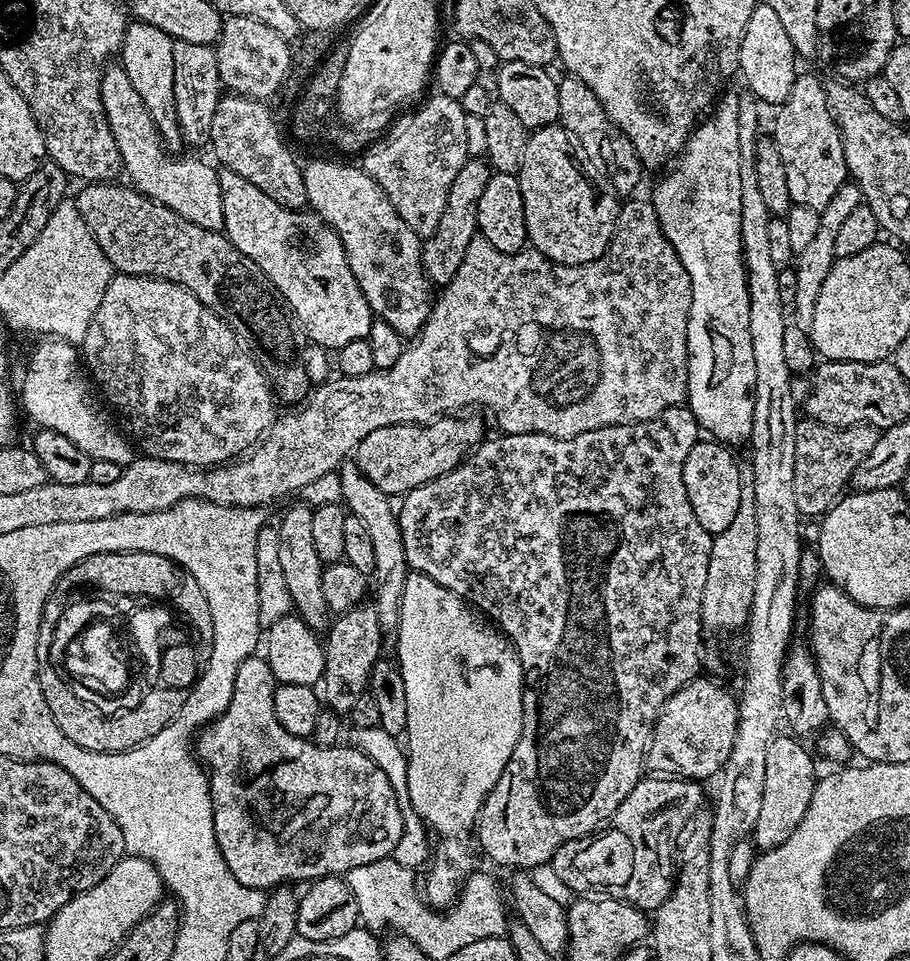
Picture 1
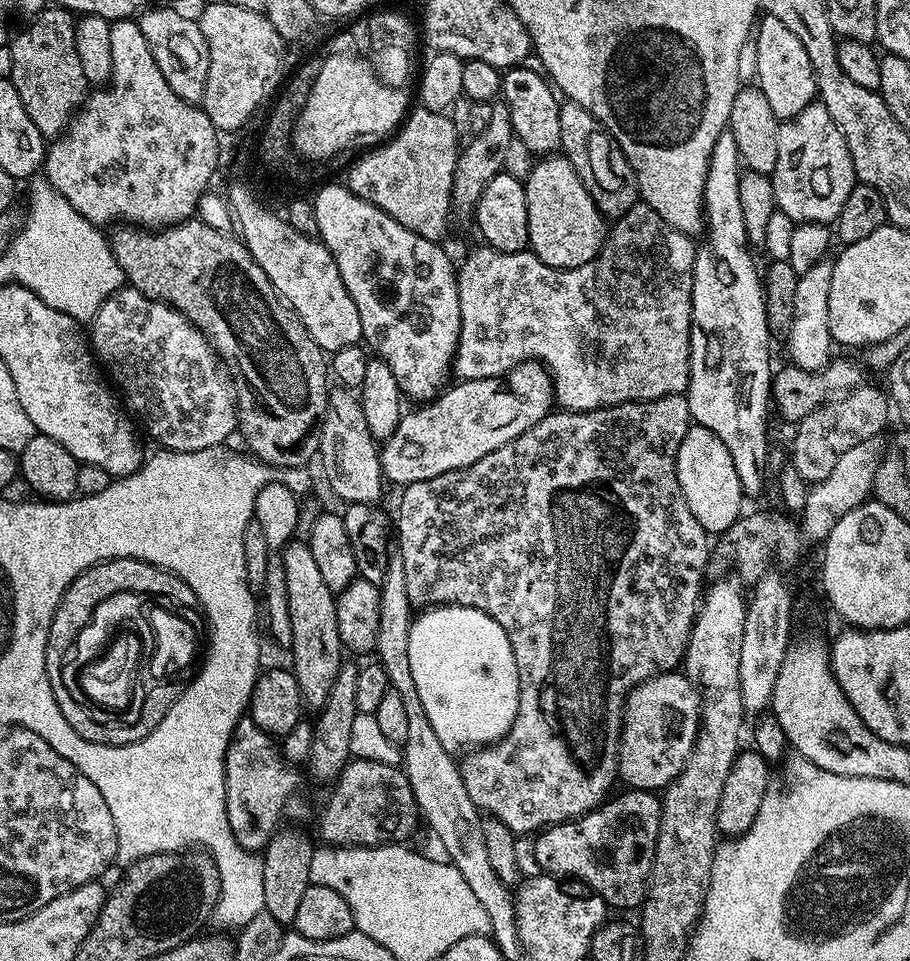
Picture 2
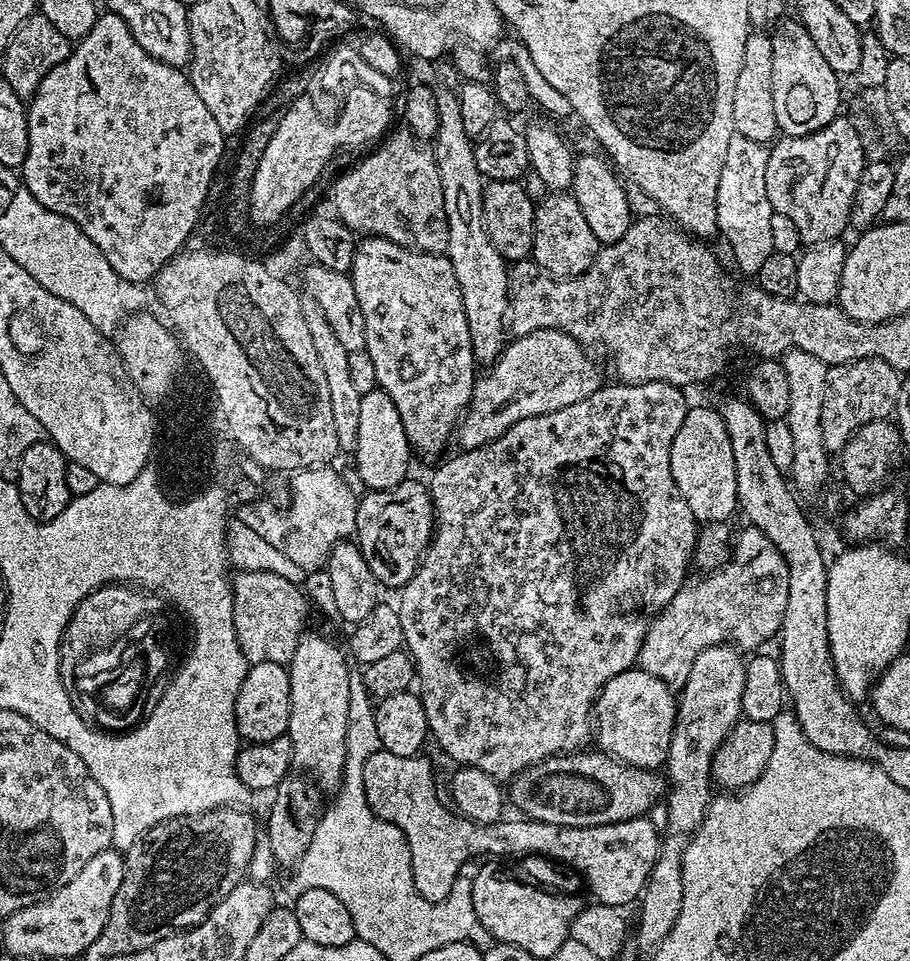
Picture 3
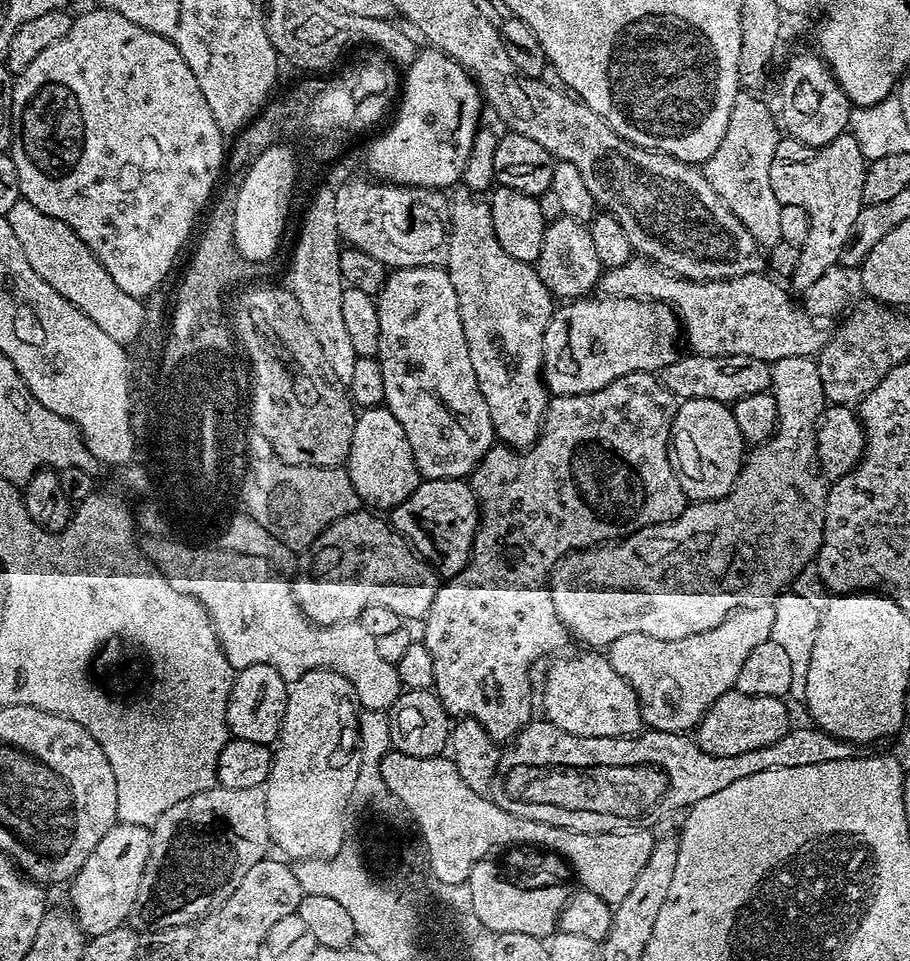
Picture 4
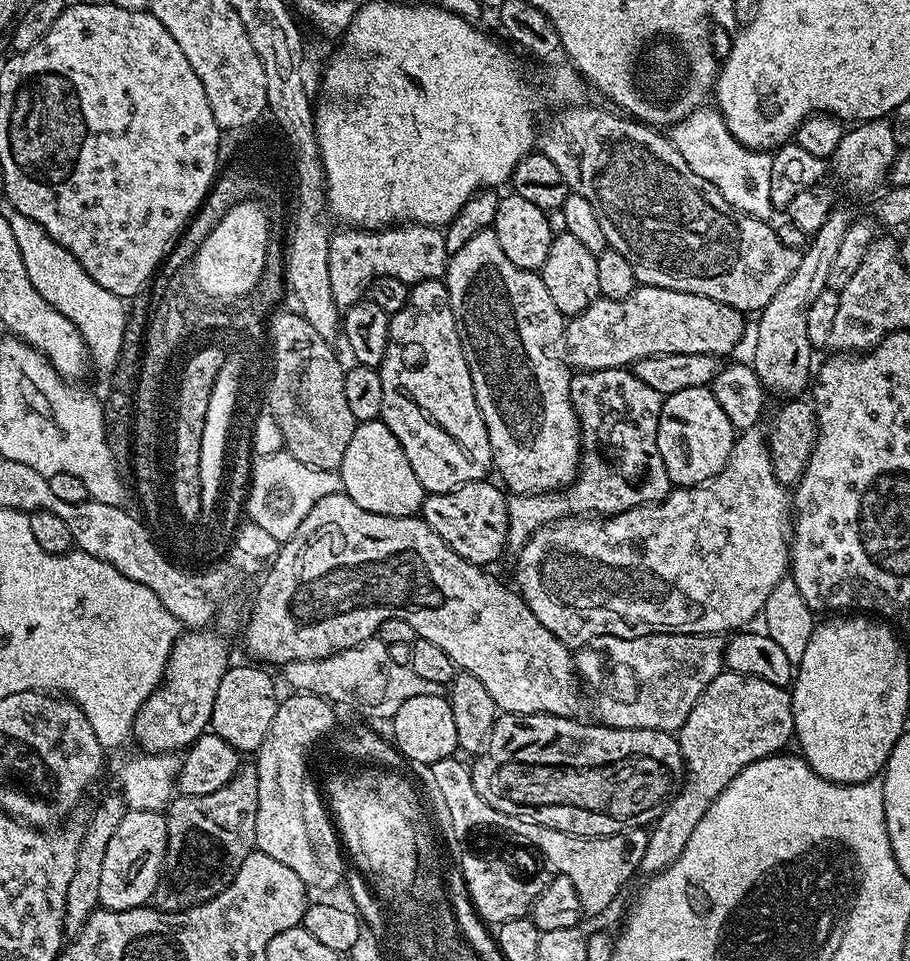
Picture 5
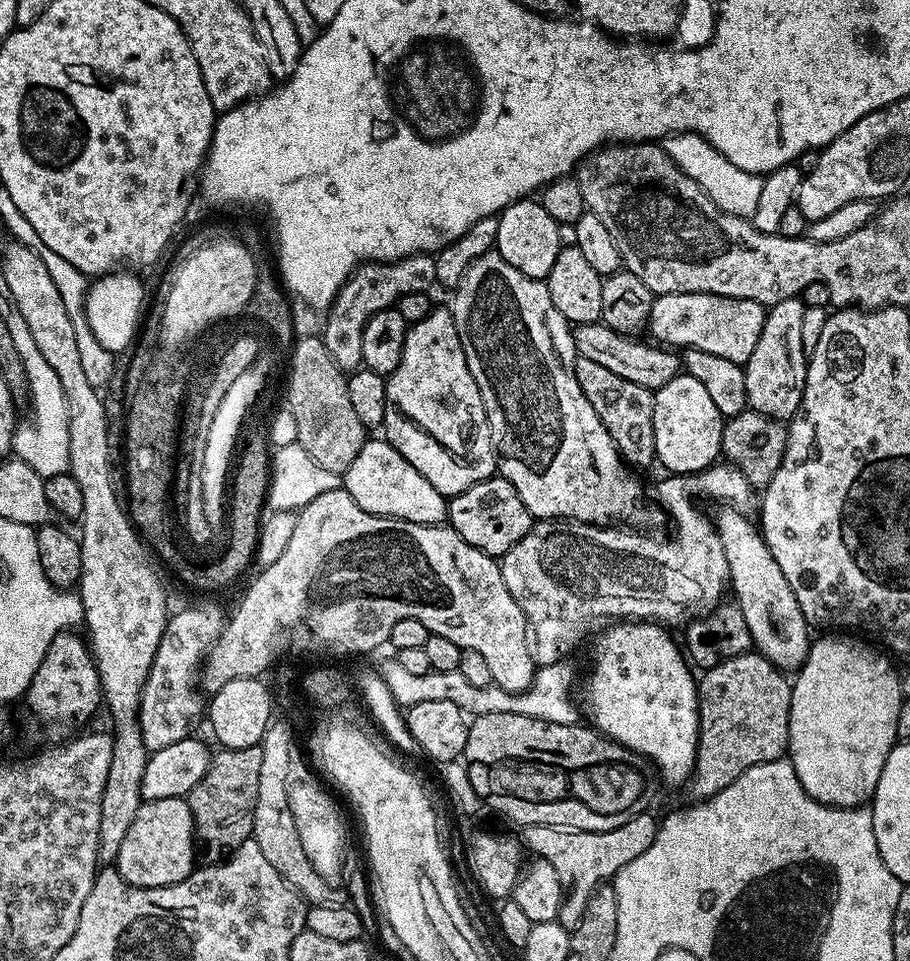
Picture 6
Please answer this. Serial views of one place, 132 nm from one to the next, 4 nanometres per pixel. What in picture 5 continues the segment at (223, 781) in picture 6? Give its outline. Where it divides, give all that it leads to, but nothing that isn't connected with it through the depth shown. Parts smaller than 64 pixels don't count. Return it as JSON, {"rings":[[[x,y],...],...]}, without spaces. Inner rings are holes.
{"rings":[[[242,766],[222,786],[222,790],[214,790],[214,794],[201,796],[177,795],[166,809],[168,818],[168,845],[164,855],[164,870],[151,903],[162,912],[181,912],[193,908],[195,904],[214,898],[230,882],[234,882],[234,874],[238,874],[238,866],[246,862],[248,855],[256,848],[256,815],[258,814],[258,774],[255,767]]]}

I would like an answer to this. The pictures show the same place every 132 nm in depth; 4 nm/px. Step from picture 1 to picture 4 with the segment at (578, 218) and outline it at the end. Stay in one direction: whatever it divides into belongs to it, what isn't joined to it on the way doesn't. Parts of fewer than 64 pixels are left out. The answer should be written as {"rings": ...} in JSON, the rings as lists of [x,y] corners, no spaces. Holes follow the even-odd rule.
{"rings":[[[565,215],[545,227],[542,250],[534,261],[534,267],[541,282],[547,286],[553,297],[563,298],[568,302],[587,297],[591,293],[588,291],[599,285],[602,275],[598,254],[594,254],[594,242],[590,238],[587,227],[581,221],[571,220]]]}

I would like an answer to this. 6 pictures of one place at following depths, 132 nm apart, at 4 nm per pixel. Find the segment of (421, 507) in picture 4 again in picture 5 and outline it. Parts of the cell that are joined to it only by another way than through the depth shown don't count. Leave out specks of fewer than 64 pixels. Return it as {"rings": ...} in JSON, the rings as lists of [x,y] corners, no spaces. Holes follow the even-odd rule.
{"rings":[[[488,478],[475,480],[449,492],[433,492],[425,495],[422,509],[422,518],[428,523],[430,530],[434,530],[434,534],[438,534],[438,538],[442,538],[442,542],[446,542],[450,550],[454,550],[454,554],[466,558],[466,562],[481,566],[492,566],[488,564],[494,563],[508,548],[509,497],[499,483],[491,484],[490,481]]]}

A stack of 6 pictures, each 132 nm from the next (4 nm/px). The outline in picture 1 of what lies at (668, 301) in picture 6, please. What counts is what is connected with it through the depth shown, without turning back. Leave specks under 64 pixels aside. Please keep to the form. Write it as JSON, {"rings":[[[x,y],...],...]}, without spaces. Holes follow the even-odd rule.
{"rings":[[[445,414],[429,424],[395,424],[370,430],[356,447],[354,462],[378,490],[390,498],[403,497],[410,490],[454,470],[485,439],[483,422],[472,415],[476,414]]]}

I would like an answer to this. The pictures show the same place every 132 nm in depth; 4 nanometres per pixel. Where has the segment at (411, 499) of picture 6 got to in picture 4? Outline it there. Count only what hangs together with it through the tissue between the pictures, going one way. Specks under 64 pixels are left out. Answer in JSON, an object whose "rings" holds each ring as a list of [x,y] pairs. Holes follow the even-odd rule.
{"rings":[[[383,406],[365,408],[357,415],[346,469],[359,499],[365,505],[373,504],[368,505],[373,509],[391,510],[398,507],[422,479],[420,473],[416,471],[410,442],[406,442],[406,434],[398,418],[394,418],[394,414],[390,414],[390,410]]]}

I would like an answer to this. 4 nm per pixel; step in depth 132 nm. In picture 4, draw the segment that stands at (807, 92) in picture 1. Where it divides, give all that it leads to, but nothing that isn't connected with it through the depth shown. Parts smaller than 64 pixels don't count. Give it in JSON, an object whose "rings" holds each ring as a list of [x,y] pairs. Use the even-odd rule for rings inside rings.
{"rings":[[[851,134],[834,138],[828,145],[811,148],[791,138],[781,139],[770,162],[770,190],[786,206],[796,206],[808,216],[806,242],[801,246],[798,266],[790,278],[793,289],[803,294],[819,275],[839,265],[850,226],[865,205],[862,182],[866,159]]]}

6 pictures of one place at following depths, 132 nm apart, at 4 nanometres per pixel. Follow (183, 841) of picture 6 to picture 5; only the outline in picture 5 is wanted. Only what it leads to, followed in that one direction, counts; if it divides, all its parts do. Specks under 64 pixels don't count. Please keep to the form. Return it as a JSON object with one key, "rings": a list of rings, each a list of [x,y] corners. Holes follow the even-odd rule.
{"rings":[[[129,810],[118,825],[114,838],[110,838],[110,847],[106,849],[106,858],[102,862],[102,883],[98,886],[99,907],[110,910],[130,910],[145,907],[156,893],[160,874],[164,870],[164,855],[168,845],[168,818],[163,811]]]}

